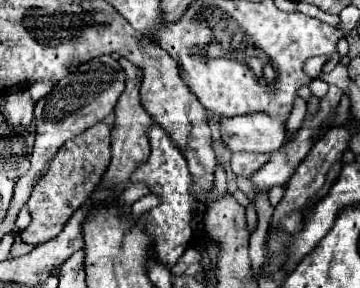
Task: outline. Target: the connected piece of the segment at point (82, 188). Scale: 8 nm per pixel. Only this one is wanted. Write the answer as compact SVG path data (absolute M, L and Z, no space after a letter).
M99 122L93 128L85 130L81 136L65 142L51 160L45 176L33 188L33 194L27 202L27 208L31 212L31 224L19 234L19 238L31 246L45 244L57 238L57 234L61 232L61 228L65 228L73 212L81 208L85 200L89 200L89 196L101 182L109 162L111 162L111 126L105 122Z

